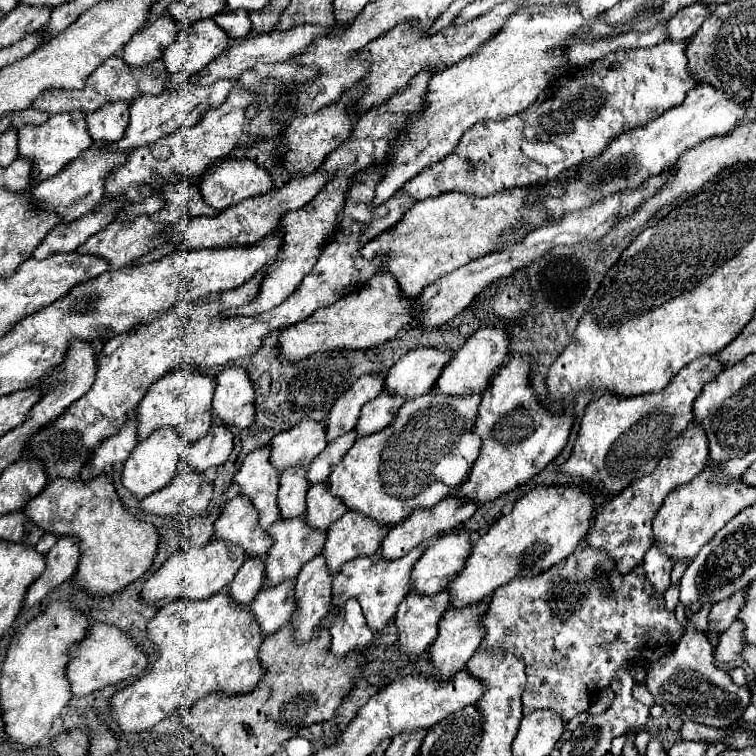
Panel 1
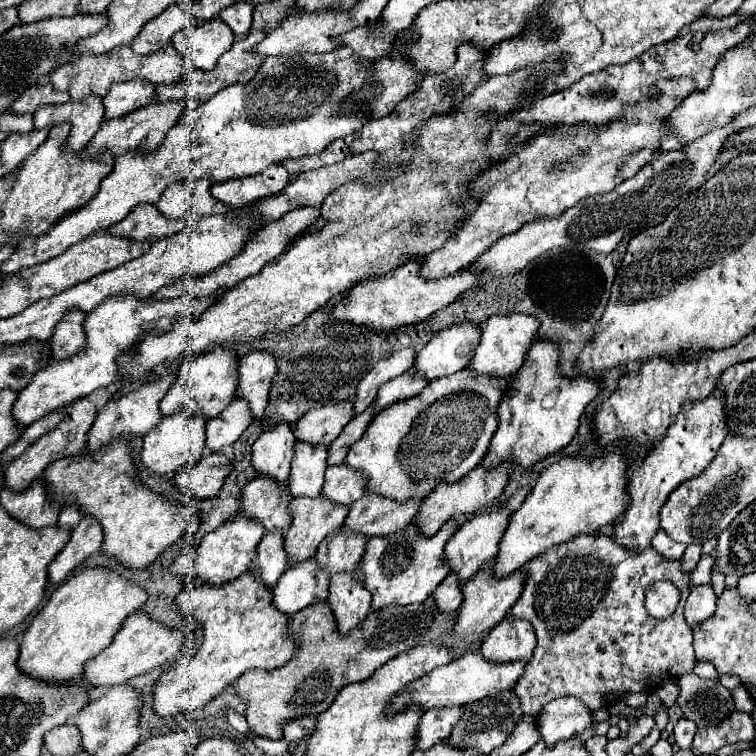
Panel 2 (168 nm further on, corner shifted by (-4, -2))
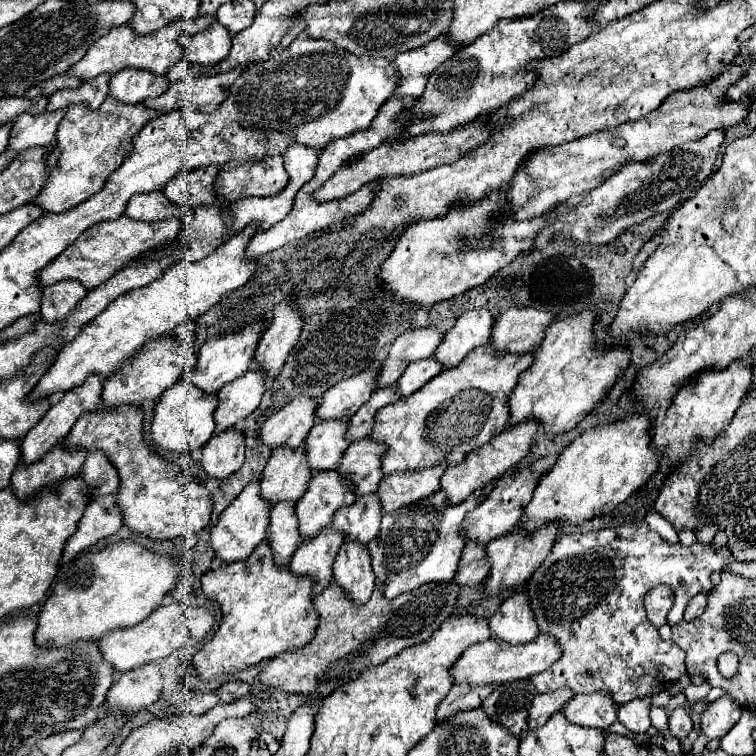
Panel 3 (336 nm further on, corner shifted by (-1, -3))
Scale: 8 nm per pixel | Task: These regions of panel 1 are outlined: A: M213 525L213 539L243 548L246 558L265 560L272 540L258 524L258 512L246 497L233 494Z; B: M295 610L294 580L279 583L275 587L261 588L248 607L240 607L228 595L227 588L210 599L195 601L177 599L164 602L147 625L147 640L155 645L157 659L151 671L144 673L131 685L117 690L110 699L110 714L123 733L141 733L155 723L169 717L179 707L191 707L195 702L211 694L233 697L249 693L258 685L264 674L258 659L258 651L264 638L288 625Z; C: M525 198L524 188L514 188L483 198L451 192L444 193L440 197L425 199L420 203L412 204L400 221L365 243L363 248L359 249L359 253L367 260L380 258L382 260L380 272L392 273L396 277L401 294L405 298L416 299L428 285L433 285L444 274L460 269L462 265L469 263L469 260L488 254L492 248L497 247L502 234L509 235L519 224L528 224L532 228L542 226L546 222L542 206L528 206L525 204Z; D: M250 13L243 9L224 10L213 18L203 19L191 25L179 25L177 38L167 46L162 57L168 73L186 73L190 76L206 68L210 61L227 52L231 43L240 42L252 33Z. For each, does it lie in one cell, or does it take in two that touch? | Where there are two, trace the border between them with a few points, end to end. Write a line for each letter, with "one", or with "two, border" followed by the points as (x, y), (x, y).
A: one
B: two, border (248, 607), (254, 622), (264, 637)
C: one
D: two, border (212, 18), (222, 30), (231, 42)

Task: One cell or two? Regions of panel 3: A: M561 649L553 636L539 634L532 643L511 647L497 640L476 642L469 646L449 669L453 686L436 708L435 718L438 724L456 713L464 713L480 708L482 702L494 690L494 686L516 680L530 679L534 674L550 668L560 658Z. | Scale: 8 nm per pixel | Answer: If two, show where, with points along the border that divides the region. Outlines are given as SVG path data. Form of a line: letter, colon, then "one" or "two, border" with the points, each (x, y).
A: two, border (453, 685), (483, 686), (491, 684), (493, 686)

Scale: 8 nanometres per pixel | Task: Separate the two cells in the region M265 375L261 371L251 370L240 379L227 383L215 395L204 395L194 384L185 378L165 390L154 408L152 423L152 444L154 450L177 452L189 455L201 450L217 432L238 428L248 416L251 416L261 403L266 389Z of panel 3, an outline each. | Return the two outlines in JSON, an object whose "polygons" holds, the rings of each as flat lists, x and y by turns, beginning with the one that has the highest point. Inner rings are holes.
{"polygons":[[[257,370,246,372,240,379,225,384,215,394,217,408,213,411,213,423,216,423,216,431,238,428,248,419,261,403,266,384,265,375]],[[178,378,171,388,165,390,155,407,154,419,151,420,154,450,189,455,195,450,201,450,215,434,216,423,213,423,213,411,217,408,217,396,204,395,204,392,185,378]]]}

